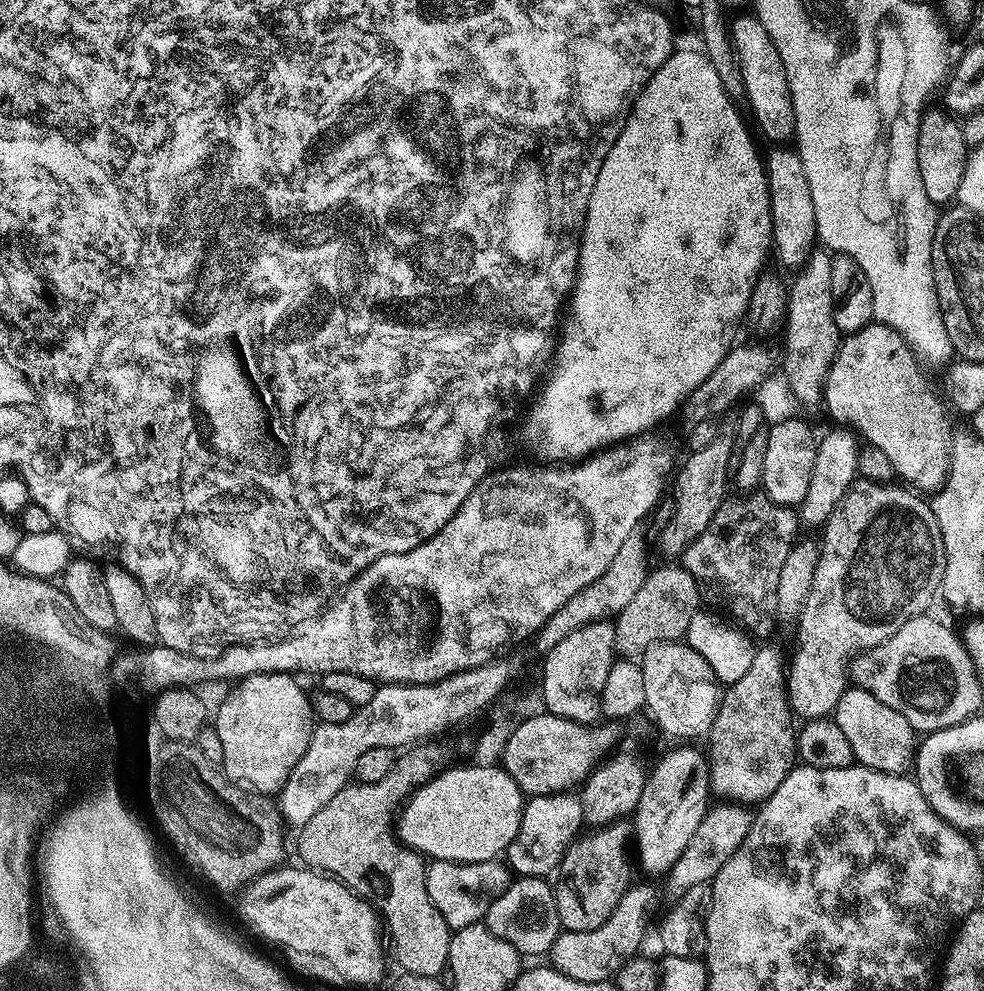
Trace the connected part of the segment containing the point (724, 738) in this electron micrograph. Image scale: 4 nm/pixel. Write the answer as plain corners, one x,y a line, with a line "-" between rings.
757,647
754,654
754,662
750,662
750,670
738,678
738,682
727,685
723,689
720,706
716,709
716,717
712,728
706,734
708,748
708,773
712,783
711,791
716,792
721,801
741,804
743,806
759,806
782,786
786,774
797,763
796,754
796,733
797,729
792,728
794,713
788,702
788,685
786,683
786,660
780,657
776,648

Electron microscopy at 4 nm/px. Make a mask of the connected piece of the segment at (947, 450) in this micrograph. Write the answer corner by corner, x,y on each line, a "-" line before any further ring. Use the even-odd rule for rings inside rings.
873,322
862,330
843,337
836,360
828,372
823,403
828,404
828,412
836,419
837,425
855,430
867,443
886,454
892,463
893,473
897,477
900,475
899,479
905,485
924,494
935,494
948,481
948,471
952,469
952,445
950,431
948,432
948,416
944,413
945,405
942,400
940,405
939,398
932,393
923,370
925,371
918,363
916,353
894,329

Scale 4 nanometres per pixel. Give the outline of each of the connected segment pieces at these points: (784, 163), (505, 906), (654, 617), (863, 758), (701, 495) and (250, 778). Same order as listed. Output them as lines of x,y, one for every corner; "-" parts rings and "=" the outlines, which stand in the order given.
776,146
773,152
766,156
766,171
768,173
768,197
772,203
772,248
774,256
780,259
784,268
799,270
807,264
818,244
816,235
816,219
814,218
814,197
810,195
810,182
806,179
806,166
802,166
802,158
795,147
=
521,876
509,883
508,889
490,906
488,913
484,915
482,923
488,927
490,934
502,938
502,942
510,942
514,950
520,952
521,957
540,956
551,953
554,942
560,937
561,926
558,918
558,906
553,885
542,876
=
682,566
656,568
649,571
638,594
618,613
614,623
615,651
624,658
636,658
650,646
667,640
683,641
688,635
690,618
701,611
702,597
696,580
=
855,686
845,688
838,698
834,719
846,734
857,761
863,767
900,774
905,771
907,764
909,767
913,763
918,747
917,733
910,726
910,722
906,722
906,718
898,714
898,710
890,710
886,702
878,702
878,698
874,698
874,694
866,689
=
731,427
724,428
721,432
719,429
702,450
689,451
684,469
675,473
676,506
664,530
664,548
670,555
679,557
684,547
710,526
710,518
714,518
718,506
725,501
724,491
728,488
728,480
730,484
730,454
734,450
735,441
736,437
=
267,672
266,674
258,674
257,676
250,676
246,679
239,681
235,685
236,688
224,701
220,704
220,709
215,709
214,720
216,716
216,721
214,721
214,727
216,733
218,734
220,741
222,742
222,754
224,755
222,761
222,771
229,780
233,782
239,782
241,785
247,786
249,789
255,790
261,794
276,794
279,793
280,789
284,787
284,783
290,778
290,774
298,762
302,758
302,754
306,754
306,750
310,746
312,741
312,734
314,731
314,713
313,705
310,703
309,693
306,694
298,685
295,684
293,677
291,675
282,672

